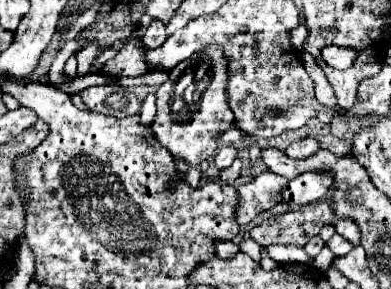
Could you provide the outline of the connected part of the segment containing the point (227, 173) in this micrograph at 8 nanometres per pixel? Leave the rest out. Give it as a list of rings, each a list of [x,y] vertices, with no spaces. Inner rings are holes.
[[[235,159],[235,163],[231,167],[221,169],[219,177],[221,177],[221,181],[235,181],[235,179],[239,179],[239,175],[241,175],[241,161]]]

